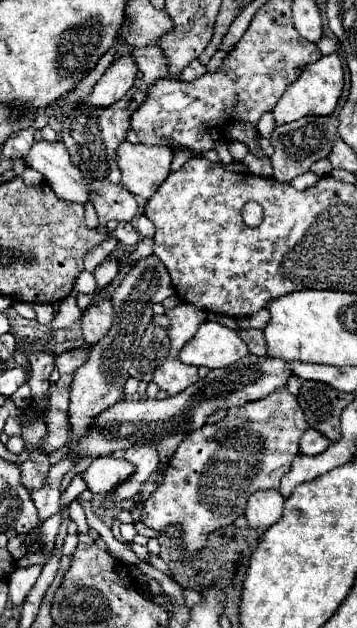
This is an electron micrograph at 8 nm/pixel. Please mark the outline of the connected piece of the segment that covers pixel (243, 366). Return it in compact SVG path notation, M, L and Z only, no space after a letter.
M248 354L238 362L230 364L228 368L212 370L206 378L200 378L196 384L188 386L184 392L176 396L168 396L166 400L120 400L120 404L114 404L112 408L100 412L100 416L96 416L96 424L92 424L92 432L88 432L84 440L80 440L80 454L78 456L64 454L50 468L46 486L40 490L30 490L32 500L38 508L40 524L26 535L25 545L28 552L36 553L40 549L40 526L46 518L58 512L60 482L80 460L88 456L114 454L120 450L128 450L132 446L154 446L158 450L160 462L164 460L168 464L172 454L180 446L180 442L190 432L202 428L210 414L214 414L216 410L228 410L232 406L244 406L246 402L260 400L262 396L270 396L270 392L286 388L290 378L292 378L292 372L288 372L288 362L284 358Z

